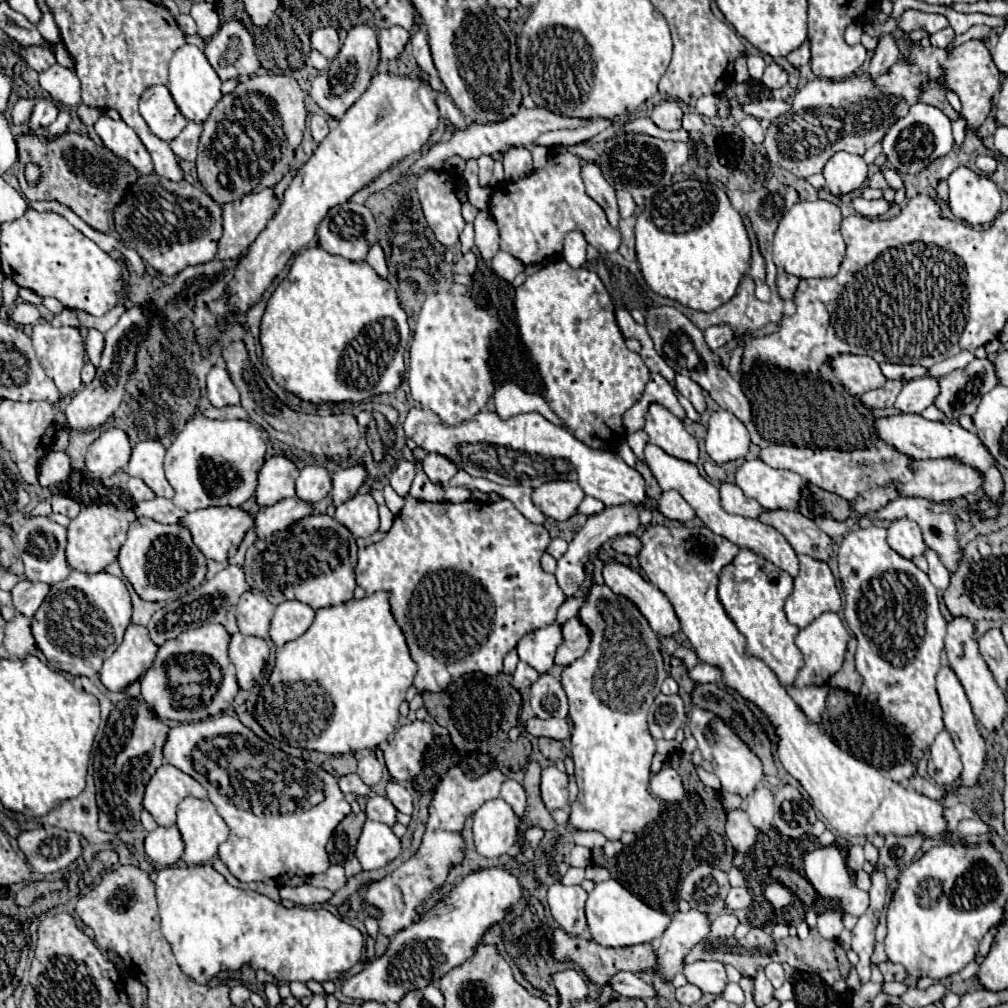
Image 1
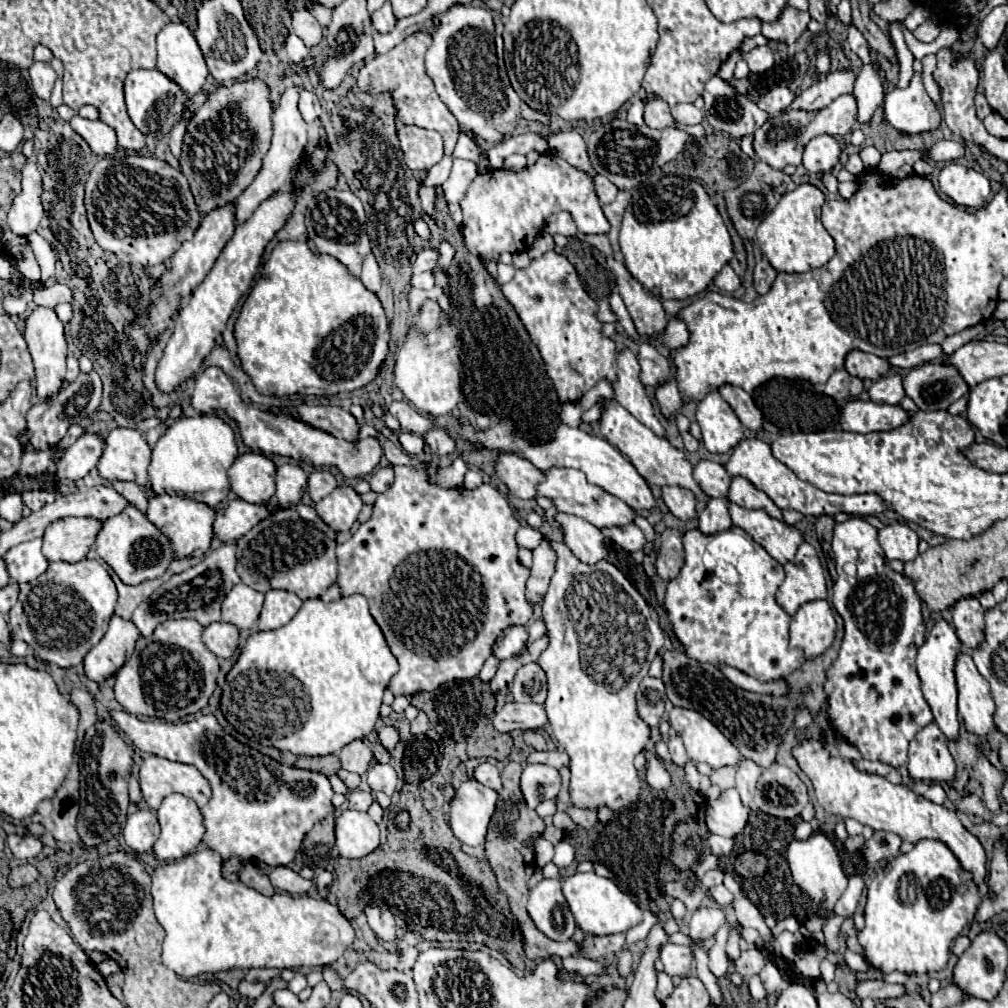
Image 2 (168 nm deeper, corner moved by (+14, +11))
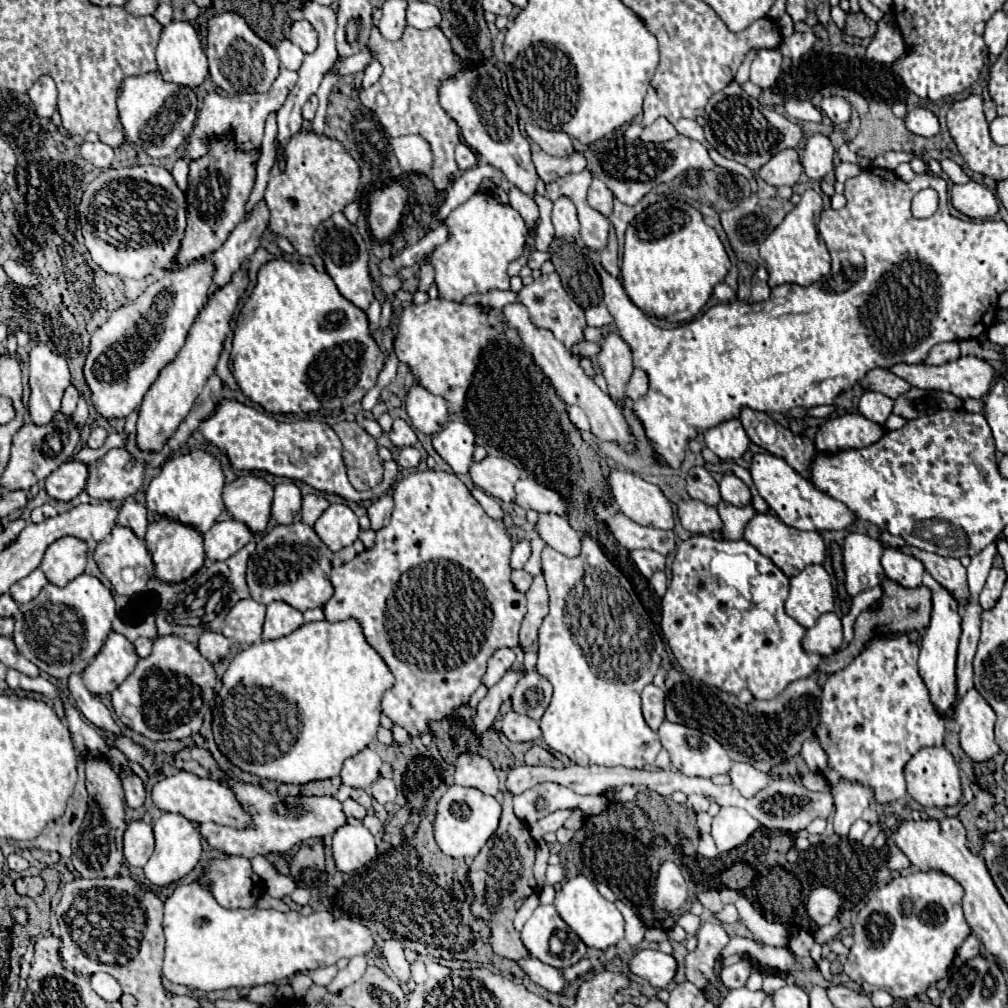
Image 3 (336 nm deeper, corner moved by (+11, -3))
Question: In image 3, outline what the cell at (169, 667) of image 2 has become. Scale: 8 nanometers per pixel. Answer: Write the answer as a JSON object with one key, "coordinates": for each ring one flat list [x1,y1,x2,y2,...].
{"coordinates":[[166,635,154,641,152,653,146,659,140,659,132,675,112,693,112,705,114,705,118,719,122,719,126,727,130,727,136,733,142,733,144,737,152,741,184,739,184,737,194,735,202,727,204,709,214,699,214,685,216,685,214,667,200,655,198,647,194,647,192,643,176,635]]}

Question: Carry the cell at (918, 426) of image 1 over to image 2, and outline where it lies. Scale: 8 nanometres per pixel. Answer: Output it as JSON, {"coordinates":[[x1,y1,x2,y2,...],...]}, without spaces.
{"coordinates":[[851,399,841,409,839,425,843,431,871,433,897,429,897,425,903,425,907,419,909,415,899,405,877,405,873,401]]}

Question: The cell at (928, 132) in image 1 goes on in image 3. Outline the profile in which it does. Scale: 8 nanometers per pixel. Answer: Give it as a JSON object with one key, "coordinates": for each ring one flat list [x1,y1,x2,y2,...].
{"coordinates":[[926,107,912,109,906,115,904,125,908,127,908,131,912,131,914,135,920,135,920,137,934,137,934,135,940,133,938,117,930,109,926,109]]}

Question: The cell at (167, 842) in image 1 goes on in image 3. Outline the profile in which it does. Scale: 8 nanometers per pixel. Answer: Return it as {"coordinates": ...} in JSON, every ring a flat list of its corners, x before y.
{"coordinates":[[132,821,124,833,124,857,130,867,144,867,154,851,154,831,146,821]]}

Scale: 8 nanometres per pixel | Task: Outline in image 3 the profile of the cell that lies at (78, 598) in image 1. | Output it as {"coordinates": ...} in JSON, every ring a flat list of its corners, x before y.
{"coordinates":[[82,573,66,587,56,587,52,583,44,585,38,597,20,605,20,611,24,615,24,627,18,635,12,635,16,649,40,671,64,681,72,673,82,673,102,649,112,631,116,603,110,589,98,577]]}

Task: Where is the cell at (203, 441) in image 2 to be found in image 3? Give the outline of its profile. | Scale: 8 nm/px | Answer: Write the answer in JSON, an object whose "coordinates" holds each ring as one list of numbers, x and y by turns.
{"coordinates":[[192,449,184,455,172,455,162,467,160,473,150,481,146,491,146,507,158,515,172,517,184,525,192,525,200,533,206,533,224,511,222,489,224,489,224,471,220,461,202,449]]}

